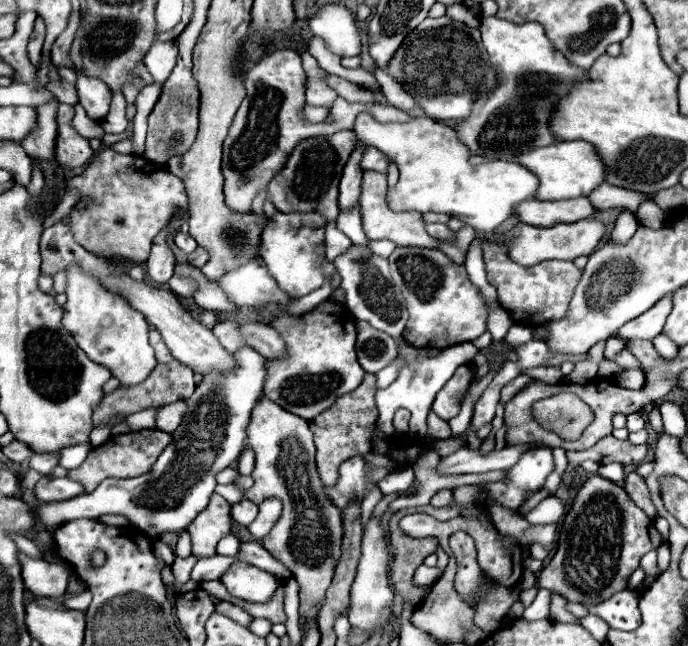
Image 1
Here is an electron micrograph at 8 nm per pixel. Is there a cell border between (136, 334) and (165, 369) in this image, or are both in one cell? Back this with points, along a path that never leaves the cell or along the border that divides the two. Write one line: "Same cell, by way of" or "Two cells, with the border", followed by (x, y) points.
Two cells, with the border (121, 385), (134, 385), (143, 382), (152, 373), (152, 370), (156, 367), (157, 360), (155, 357), (155, 352), (149, 343), (150, 327)

